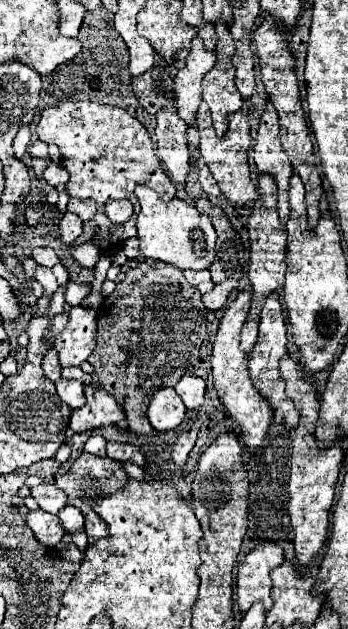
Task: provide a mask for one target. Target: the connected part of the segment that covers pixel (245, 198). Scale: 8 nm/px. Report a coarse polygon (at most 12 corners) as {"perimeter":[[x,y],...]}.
{"perimeter":[[208,106],[196,114],[200,152],[228,202],[256,200],[248,170],[250,122],[238,110],[216,136]]}

